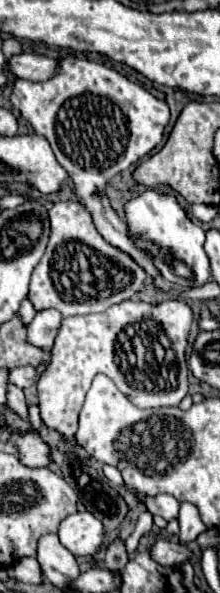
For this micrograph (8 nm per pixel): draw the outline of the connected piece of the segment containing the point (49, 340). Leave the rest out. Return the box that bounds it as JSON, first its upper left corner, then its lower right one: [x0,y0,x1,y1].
[27,308,63,350]

